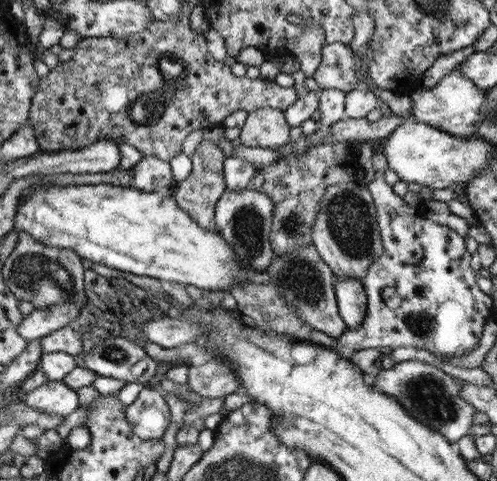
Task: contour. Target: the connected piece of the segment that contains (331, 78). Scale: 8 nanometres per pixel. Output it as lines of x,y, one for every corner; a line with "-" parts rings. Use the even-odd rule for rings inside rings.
337,43
321,47
321,60
312,74
318,87
349,92
357,87
355,64
347,45

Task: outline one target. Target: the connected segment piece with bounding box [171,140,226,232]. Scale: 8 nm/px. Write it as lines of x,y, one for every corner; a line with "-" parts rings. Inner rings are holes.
202,140
196,147
195,152
190,157
191,172
187,178
177,184
175,194
171,197
183,212
186,212
197,226
208,231
215,231
214,206
221,193
225,190
222,164
225,158
216,144

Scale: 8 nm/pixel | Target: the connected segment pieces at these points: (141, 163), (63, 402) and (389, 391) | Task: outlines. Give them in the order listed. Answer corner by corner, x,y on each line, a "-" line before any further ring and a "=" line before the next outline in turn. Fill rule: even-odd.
143,156
129,169
128,186
147,192
164,192
173,182
169,163
154,156
=
47,381
25,394
22,401
47,415
66,417
78,407
76,389
68,388
63,381
=
415,360
396,362
388,370
379,371
371,386
375,392
395,398
395,402
399,402
399,406
415,418
415,422
441,434
452,446
468,434
474,409
459,397
461,380
453,379
427,363

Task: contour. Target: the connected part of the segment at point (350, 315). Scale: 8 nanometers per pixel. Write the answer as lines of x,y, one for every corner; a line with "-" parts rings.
335,277
334,295
339,316
346,328
359,327
366,315
366,294
361,279

